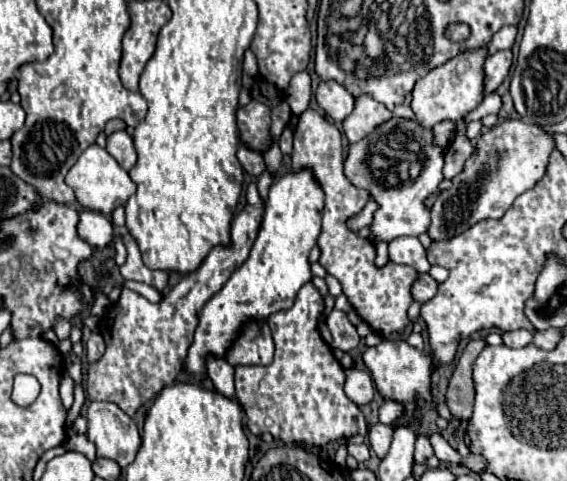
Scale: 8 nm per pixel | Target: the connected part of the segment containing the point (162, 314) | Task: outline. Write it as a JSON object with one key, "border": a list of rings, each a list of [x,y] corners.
{"border":[[[257,185],[247,187],[247,203],[231,223],[233,245],[229,249],[213,249],[201,267],[185,275],[159,303],[151,303],[139,293],[123,287],[119,301],[111,305],[105,317],[101,335],[105,337],[107,351],[101,361],[88,367],[86,394],[90,401],[111,401],[119,405],[127,415],[135,415],[139,407],[149,403],[163,387],[173,385],[181,371],[187,349],[193,341],[195,327],[199,323],[199,311],[205,303],[227,283],[231,273],[239,269],[251,251],[251,245],[259,233],[265,201],[257,191]]]}

